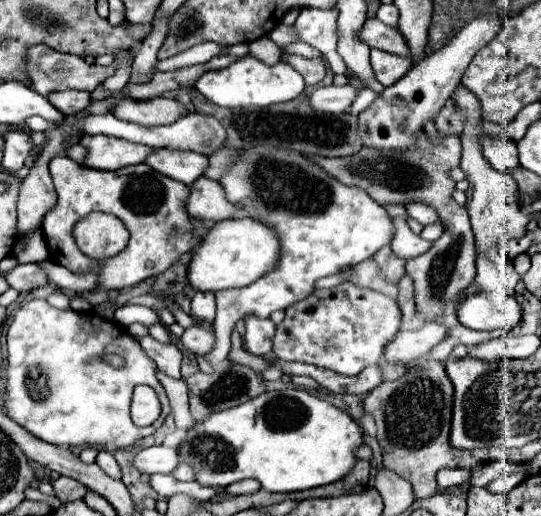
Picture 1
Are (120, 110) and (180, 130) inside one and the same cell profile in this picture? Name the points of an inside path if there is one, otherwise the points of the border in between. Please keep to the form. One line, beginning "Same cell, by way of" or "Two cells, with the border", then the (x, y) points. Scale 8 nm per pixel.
Two cells, with the border (112, 114), (117, 119), (130, 121), (143, 127), (172, 125), (175, 121), (188, 114)

